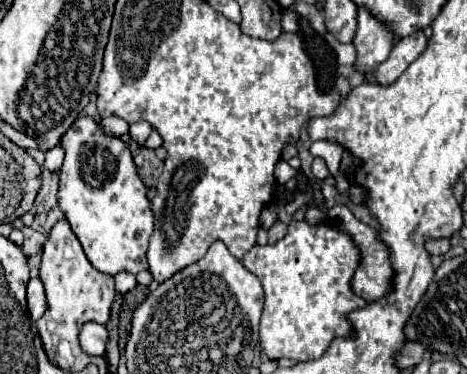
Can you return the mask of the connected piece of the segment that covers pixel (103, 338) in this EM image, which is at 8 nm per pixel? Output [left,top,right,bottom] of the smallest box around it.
[79,323,107,355]

